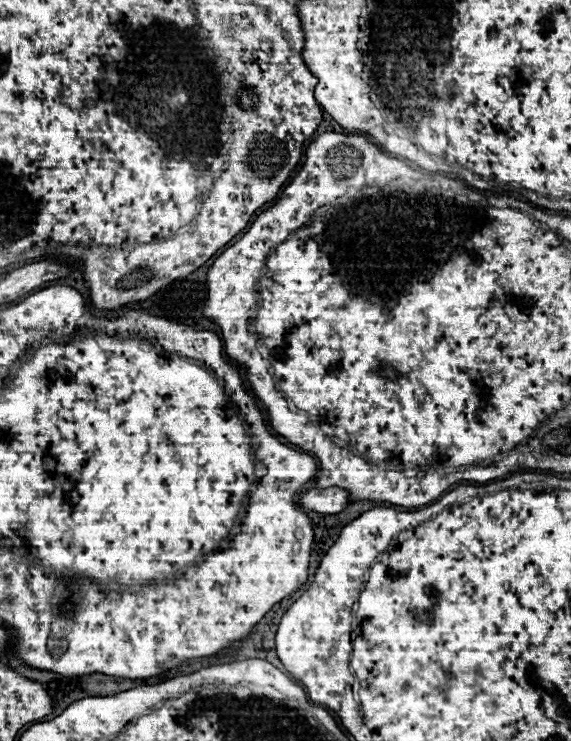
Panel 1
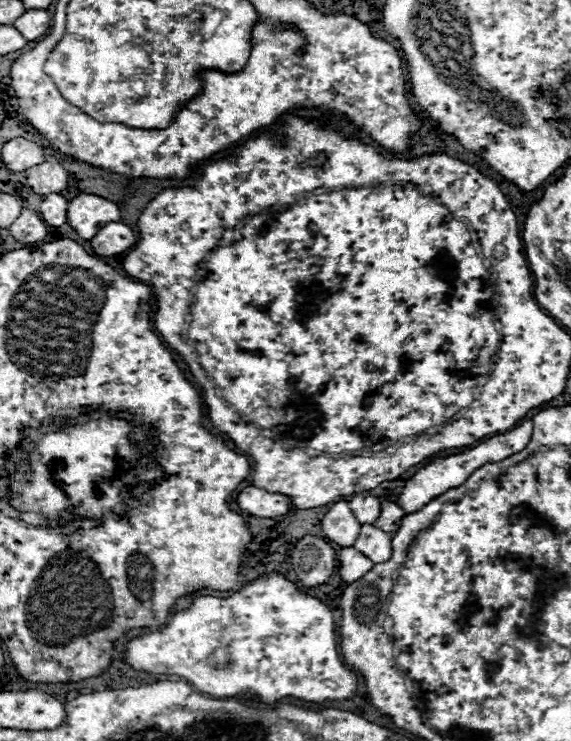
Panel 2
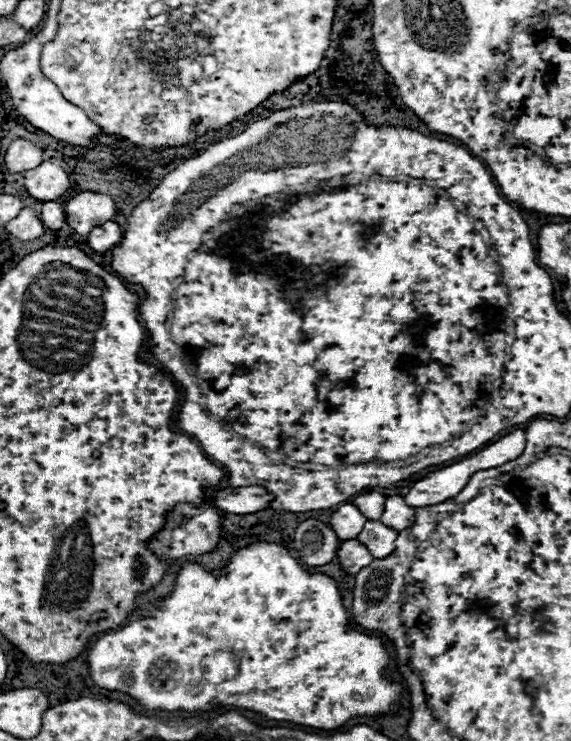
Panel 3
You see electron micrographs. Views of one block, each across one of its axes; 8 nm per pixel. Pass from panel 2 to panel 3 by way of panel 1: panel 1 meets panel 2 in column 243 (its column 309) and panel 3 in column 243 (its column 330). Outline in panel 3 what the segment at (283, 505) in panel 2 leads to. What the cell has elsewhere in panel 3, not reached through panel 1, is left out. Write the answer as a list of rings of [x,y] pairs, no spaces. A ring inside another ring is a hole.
[[[246,486],[246,488],[218,488],[214,496],[214,506],[222,512],[230,514],[254,514],[258,510],[266,510],[272,496],[262,486]]]

